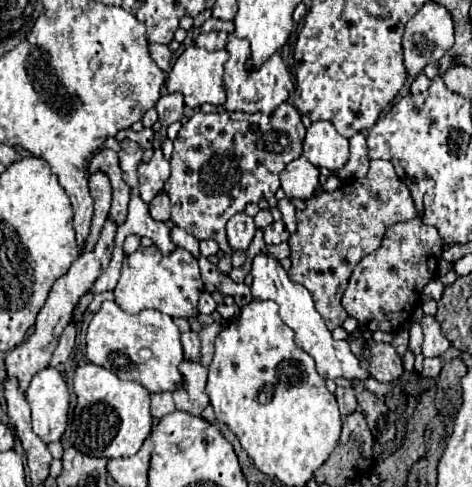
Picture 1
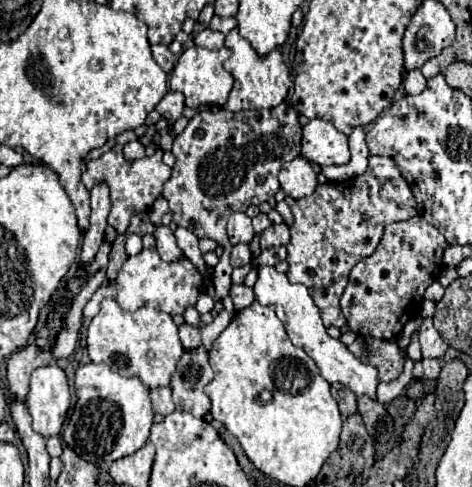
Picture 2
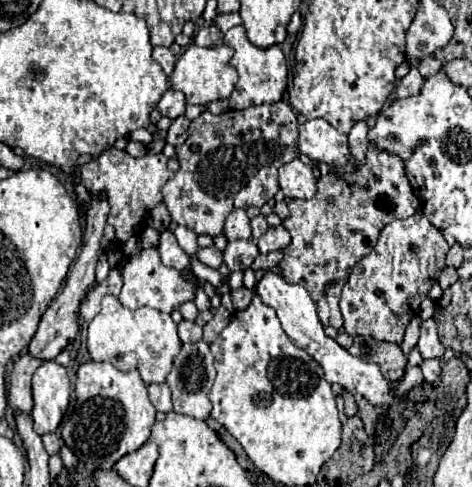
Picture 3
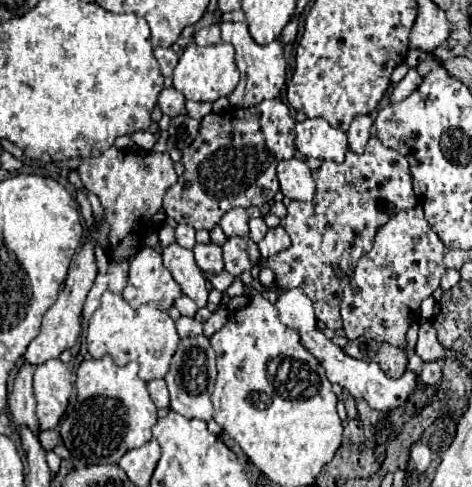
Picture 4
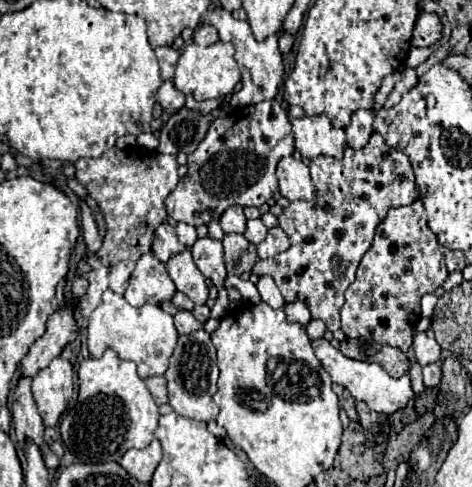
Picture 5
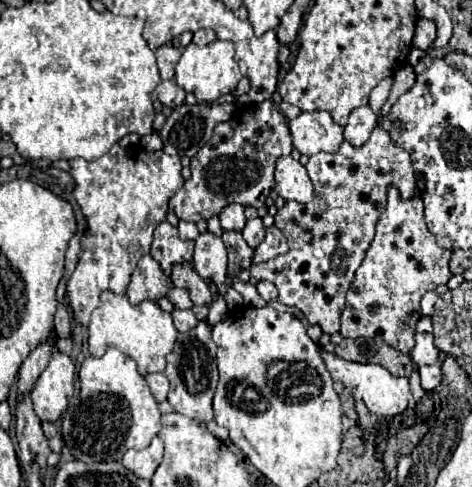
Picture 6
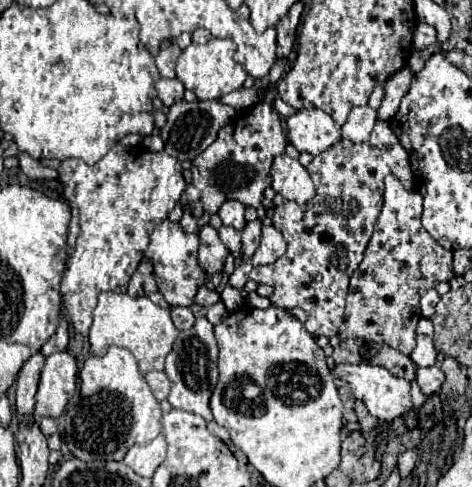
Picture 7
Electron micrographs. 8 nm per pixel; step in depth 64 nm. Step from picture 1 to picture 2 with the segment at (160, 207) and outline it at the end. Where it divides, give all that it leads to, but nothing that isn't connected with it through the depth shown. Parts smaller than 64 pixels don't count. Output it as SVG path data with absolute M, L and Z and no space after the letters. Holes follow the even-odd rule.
M160 196L160 198L150 206L148 214L150 214L150 220L152 220L154 224L164 224L164 226L168 226L170 220L172 220L172 214L170 214L170 208L168 208L168 202L166 202L164 196Z

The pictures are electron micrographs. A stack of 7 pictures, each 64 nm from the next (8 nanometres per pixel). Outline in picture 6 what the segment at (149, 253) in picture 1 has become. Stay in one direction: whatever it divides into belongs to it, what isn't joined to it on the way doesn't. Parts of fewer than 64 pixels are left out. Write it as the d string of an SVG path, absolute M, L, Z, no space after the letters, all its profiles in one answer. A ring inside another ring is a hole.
M148 254L138 262L138 266L130 278L126 296L132 304L140 304L144 300L154 302L154 300L166 296L170 290L172 290L170 278L162 272L160 264Z

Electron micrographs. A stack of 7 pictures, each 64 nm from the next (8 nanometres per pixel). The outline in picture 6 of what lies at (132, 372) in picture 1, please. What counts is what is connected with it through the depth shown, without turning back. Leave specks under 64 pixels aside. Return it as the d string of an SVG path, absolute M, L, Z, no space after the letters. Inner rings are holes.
M104 292L102 304L92 312L90 324L88 324L88 348L92 356L102 356L106 348L114 346L138 364L138 372L142 376L150 372L164 372L166 368L166 356L172 352L178 330L172 324L172 316L164 312L156 302L142 302L138 306L132 306L126 296Z

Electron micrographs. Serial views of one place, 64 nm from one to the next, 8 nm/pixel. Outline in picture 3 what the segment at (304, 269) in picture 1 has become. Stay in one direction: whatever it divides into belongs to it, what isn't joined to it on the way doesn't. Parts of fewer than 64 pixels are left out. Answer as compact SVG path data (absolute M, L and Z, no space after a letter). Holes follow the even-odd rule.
M370 144L366 162L360 168L354 170L354 162L350 160L346 166L338 168L338 174L320 176L314 198L290 202L288 208L290 216L284 220L284 226L290 232L292 242L284 248L284 258L280 262L282 276L308 290L324 326L340 330L344 320L338 302L350 270L360 258L372 252L380 230L396 218L416 214L420 200L416 200L416 194L404 176L402 160L394 154L380 152Z

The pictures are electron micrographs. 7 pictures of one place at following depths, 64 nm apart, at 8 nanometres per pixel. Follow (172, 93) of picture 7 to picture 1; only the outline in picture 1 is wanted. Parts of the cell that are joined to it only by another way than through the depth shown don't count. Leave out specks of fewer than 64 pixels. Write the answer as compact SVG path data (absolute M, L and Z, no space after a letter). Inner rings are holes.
M164 92L156 104L156 112L158 112L158 120L162 122L162 126L170 126L172 122L180 120L184 116L184 100L180 94L168 94Z

